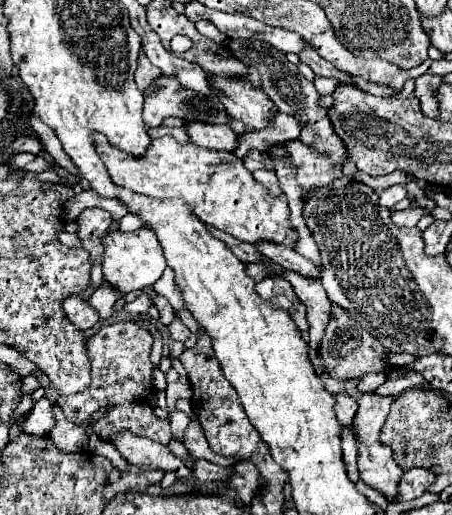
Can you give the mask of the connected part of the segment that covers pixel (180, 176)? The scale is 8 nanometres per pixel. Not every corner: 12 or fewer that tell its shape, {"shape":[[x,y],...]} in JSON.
{"shape":[[172,136],[142,158],[94,144],[112,182],[180,198],[204,224],[250,244],[292,246],[272,198],[232,152]]}

